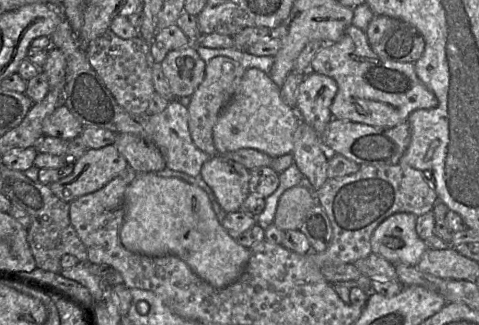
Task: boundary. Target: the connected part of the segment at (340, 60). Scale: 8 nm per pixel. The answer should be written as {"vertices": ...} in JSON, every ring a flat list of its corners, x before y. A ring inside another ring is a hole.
{"vertices":[[350,25,340,40,335,43,323,44,310,63,311,71,323,74,335,80,337,93,331,103,332,118,375,127,394,127,408,121,410,114,417,109,432,109,438,100,418,78,414,63,383,61,372,51,366,32]]}

